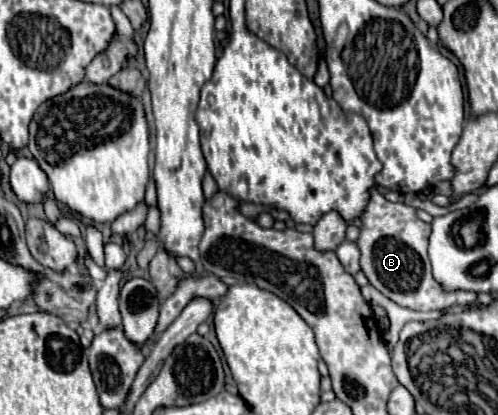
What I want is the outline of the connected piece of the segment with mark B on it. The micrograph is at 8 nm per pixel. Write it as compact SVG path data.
M376 187L368 189L370 193L370 201L364 209L362 215L362 227L360 227L360 237L358 237L358 247L360 247L360 265L362 271L366 273L368 281L388 299L392 299L394 303L414 309L414 311L434 311L434 309L448 309L454 305L470 305L476 301L476 293L472 291L446 291L430 273L430 261L426 255L426 245L428 245L428 237L430 237L430 223L424 223L416 217L416 209L408 207L404 203L390 203L386 201Z

